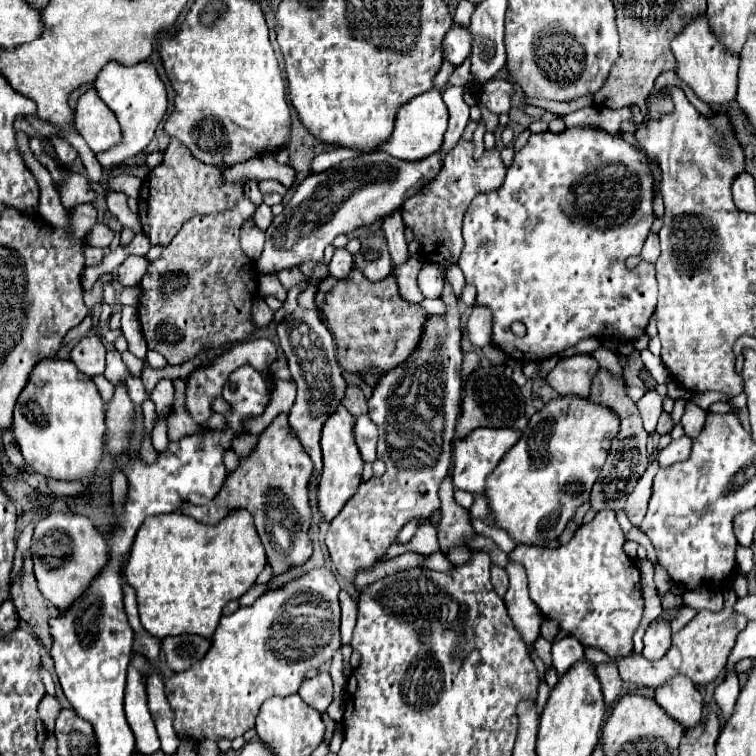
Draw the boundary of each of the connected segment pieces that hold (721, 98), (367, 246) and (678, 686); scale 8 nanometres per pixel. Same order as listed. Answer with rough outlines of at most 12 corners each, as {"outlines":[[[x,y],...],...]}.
{"outlines":[[[704,17],[672,41],[680,81],[712,109],[736,99],[738,57]],[[370,235],[354,267],[372,281],[392,273],[386,239]],[[688,677],[656,689],[656,703],[684,731],[702,717],[702,695]]]}

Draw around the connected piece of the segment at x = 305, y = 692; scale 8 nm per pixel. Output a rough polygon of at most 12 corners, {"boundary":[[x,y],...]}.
{"boundary":[[330,673],[300,687],[300,697],[324,713],[332,703]]}

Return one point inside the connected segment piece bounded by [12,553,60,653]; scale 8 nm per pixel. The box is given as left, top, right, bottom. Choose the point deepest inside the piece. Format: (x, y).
(32, 607)

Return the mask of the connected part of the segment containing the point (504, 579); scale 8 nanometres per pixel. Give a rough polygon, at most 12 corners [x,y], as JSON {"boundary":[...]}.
{"boundary":[[496,565],[490,567],[492,585],[502,597],[508,589],[508,575]]}

